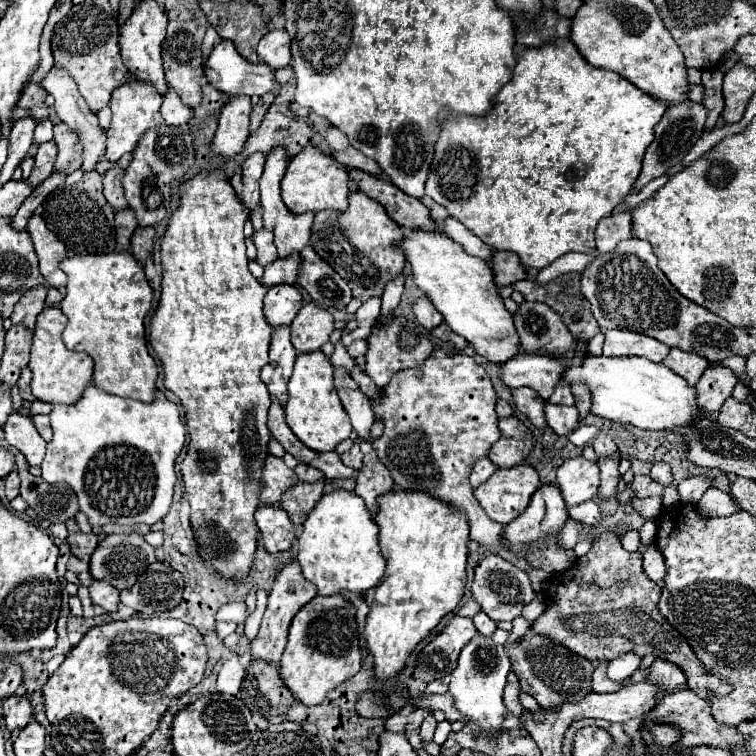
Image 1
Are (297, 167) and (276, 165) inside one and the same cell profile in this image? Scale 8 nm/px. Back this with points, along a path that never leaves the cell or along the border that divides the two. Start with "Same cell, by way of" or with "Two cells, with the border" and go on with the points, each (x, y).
Two cells, with the border (289, 157), (288, 167), (281, 183), (282, 200), (291, 213), (315, 213)

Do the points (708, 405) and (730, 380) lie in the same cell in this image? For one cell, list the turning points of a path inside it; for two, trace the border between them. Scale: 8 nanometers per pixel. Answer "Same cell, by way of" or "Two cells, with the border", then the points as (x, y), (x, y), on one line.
Same cell, by way of (716, 389)

